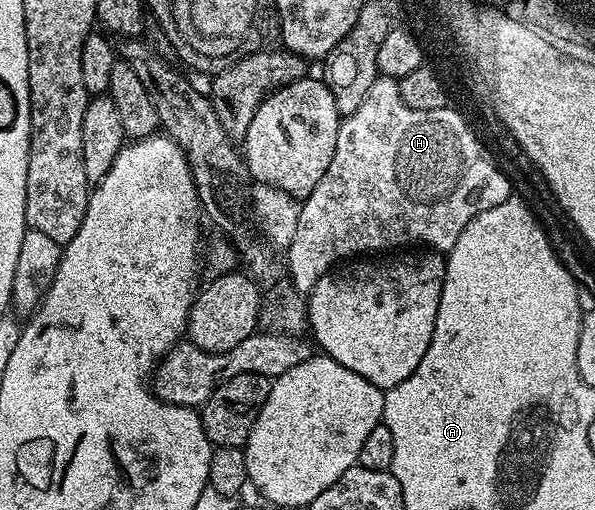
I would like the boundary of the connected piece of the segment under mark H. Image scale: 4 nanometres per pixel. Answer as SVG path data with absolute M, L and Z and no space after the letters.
M377 77L374 85L370 85L370 93L366 93L366 101L354 109L354 113L343 116L338 129L338 145L334 145L334 158L330 160L330 169L322 173L322 181L314 185L314 189L308 195L308 198L300 203L300 212L298 213L298 229L294 233L294 241L286 248L288 255L288 273L292 277L291 286L301 293L307 293L314 289L318 277L322 277L327 271L333 270L341 261L349 257L364 257L367 251L384 251L380 253L392 253L397 249L408 249L413 245L423 245L425 248L447 253L452 250L452 246L462 237L462 229L470 225L478 213L486 209L494 209L502 201L512 198L513 189L511 181L501 171L501 164L492 160L488 156L486 148L480 144L478 136L472 132L472 127L455 111L451 105L445 105L438 109L410 109L406 101L402 101L400 96L400 85L397 80L390 78Z

